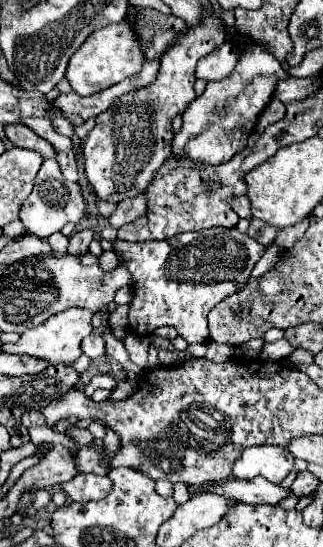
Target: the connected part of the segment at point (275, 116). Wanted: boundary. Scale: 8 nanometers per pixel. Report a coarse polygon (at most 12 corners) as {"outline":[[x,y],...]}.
{"outline":[[272,98],[258,118],[256,134],[282,120],[286,106]]}

